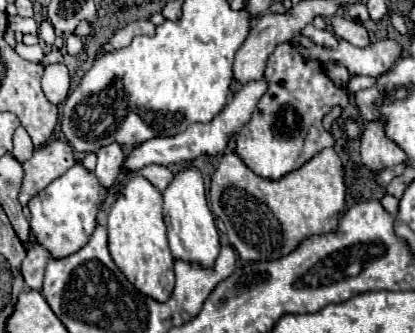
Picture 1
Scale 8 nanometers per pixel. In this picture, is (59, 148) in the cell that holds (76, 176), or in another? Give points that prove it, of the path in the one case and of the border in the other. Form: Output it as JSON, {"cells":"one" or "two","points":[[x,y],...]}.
{"cells":"two","points":[[40,193],[50,182],[56,180],[56,178],[59,178],[72,168],[74,164],[77,164],[78,159]]}

